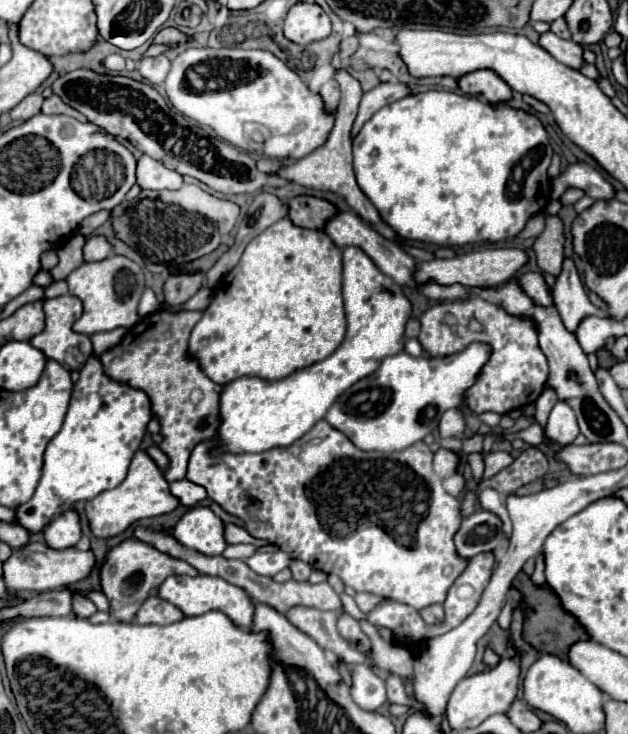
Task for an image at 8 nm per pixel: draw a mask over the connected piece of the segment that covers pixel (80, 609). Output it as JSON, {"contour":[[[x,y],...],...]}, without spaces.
{"contour":[[[74,593],[74,597],[72,597],[72,609],[74,609],[74,613],[78,615],[78,617],[90,617],[92,613],[96,613],[96,605],[92,603],[92,601],[88,601],[82,593]]]}

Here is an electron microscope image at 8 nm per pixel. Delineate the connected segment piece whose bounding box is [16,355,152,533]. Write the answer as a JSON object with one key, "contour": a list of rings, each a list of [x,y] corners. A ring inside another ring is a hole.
{"contour":[[[90,355],[80,369],[80,379],[74,383],[64,425],[46,447],[44,471],[36,493],[16,509],[18,523],[30,533],[36,533],[64,507],[76,501],[90,501],[98,493],[120,485],[146,435],[150,419],[150,397],[142,389],[130,389],[130,385],[118,385],[112,377],[106,377],[100,357]]]}

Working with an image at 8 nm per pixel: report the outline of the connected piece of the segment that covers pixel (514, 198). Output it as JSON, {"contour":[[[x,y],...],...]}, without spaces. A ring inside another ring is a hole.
{"contour":[[[424,91],[416,95],[408,95],[400,101],[394,101],[386,107],[382,107],[370,121],[364,123],[360,133],[354,137],[354,171],[360,189],[366,193],[366,197],[372,201],[372,205],[378,209],[380,217],[402,237],[410,241],[422,241],[422,243],[434,243],[434,245],[466,245],[466,243],[480,243],[480,241],[504,241],[508,237],[516,237],[528,223],[530,217],[542,213],[550,201],[552,181],[548,177],[548,167],[552,161],[552,145],[548,141],[548,133],[540,119],[532,113],[526,113],[522,109],[514,109],[506,103],[502,105],[490,105],[478,97],[466,97],[452,91]]]}

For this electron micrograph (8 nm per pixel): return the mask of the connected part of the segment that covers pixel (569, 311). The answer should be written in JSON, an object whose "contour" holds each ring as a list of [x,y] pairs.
{"contour":[[[572,257],[564,259],[562,273],[556,277],[552,295],[554,295],[554,305],[558,307],[558,313],[566,325],[566,329],[570,329],[570,331],[576,331],[578,323],[588,315],[612,318],[608,310],[598,309],[590,303]]]}

